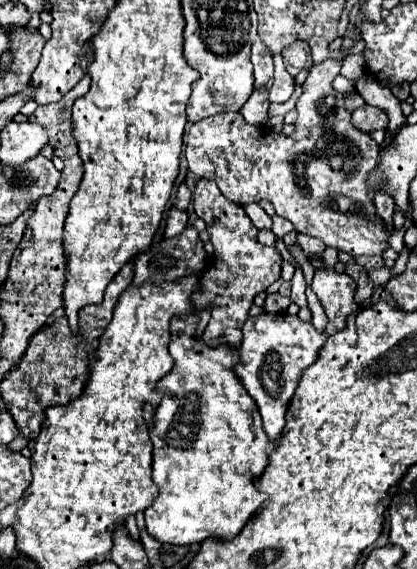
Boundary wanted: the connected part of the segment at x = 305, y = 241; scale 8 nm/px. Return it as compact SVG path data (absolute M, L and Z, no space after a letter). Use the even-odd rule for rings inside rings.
M298 234L298 246L302 248L302 252L304 252L308 258L320 256L322 250L326 250L324 242L320 242L318 238L312 238L312 236L308 236L308 234Z

